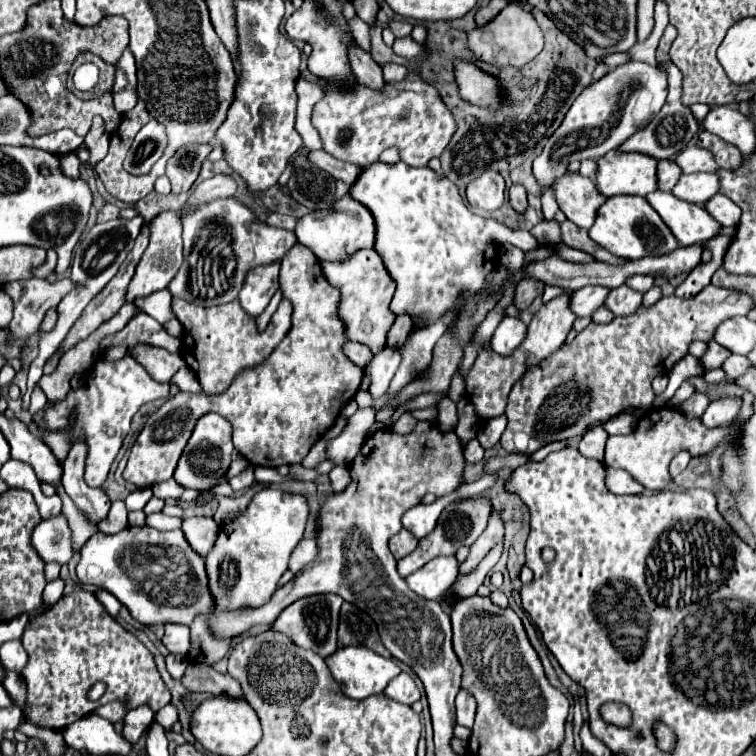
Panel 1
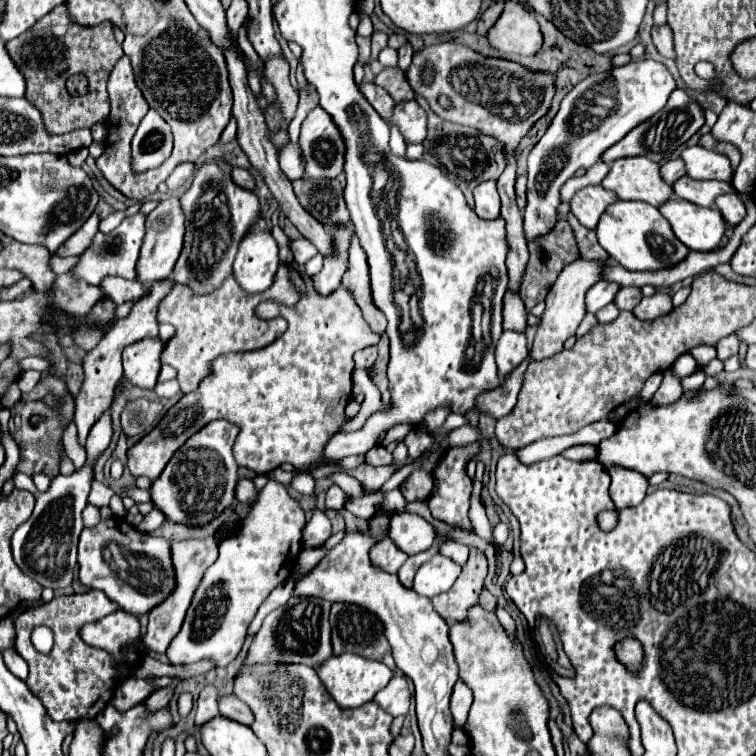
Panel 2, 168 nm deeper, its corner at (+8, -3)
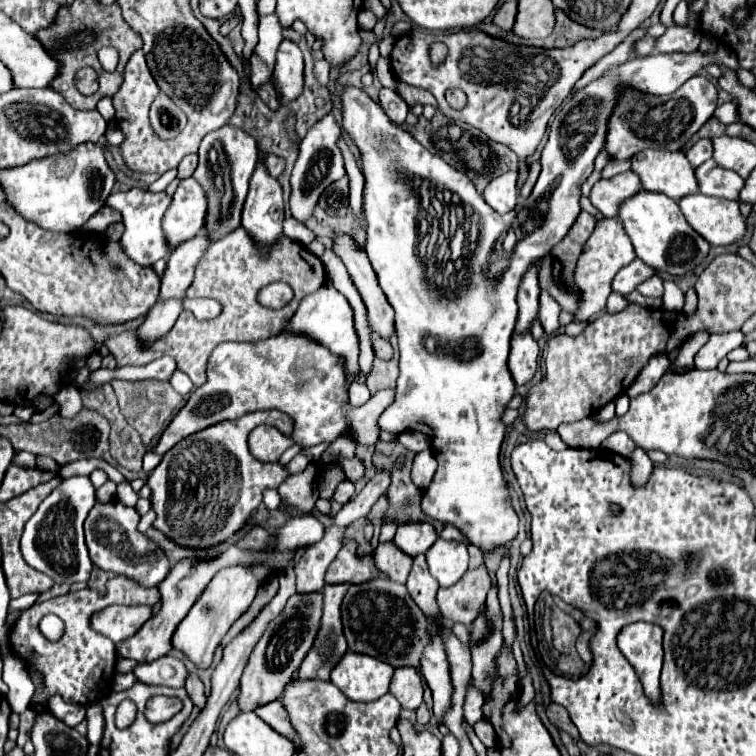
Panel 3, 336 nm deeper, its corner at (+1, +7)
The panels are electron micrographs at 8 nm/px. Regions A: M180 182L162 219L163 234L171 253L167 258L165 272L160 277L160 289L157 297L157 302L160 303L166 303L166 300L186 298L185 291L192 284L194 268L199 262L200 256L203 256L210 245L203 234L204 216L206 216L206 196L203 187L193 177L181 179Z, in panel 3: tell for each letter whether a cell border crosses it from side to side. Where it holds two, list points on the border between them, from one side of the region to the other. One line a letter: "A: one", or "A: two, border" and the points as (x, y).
A: two, border (202, 234), (195, 235), (171, 249)

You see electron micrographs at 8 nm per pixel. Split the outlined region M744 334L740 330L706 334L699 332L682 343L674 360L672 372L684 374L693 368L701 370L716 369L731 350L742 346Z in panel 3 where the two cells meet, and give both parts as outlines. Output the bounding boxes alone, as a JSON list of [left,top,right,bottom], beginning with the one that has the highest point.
[[694,330,744,370],[672,332,709,374]]

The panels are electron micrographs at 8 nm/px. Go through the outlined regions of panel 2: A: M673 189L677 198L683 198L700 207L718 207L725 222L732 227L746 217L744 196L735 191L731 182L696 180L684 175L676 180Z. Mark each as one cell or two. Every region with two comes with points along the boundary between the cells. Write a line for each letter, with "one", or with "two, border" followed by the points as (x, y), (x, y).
A: two, border (734, 191), (719, 196), (714, 201), (715, 206)

